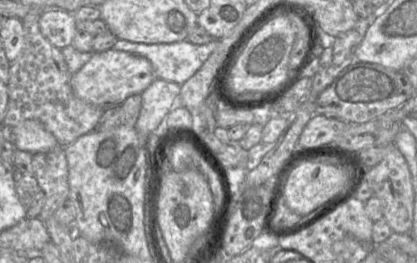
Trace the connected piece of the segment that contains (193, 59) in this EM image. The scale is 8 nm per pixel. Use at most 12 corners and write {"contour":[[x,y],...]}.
{"contour":[[118,39],[112,49],[145,57],[156,78],[182,85],[218,39],[145,44]]}

